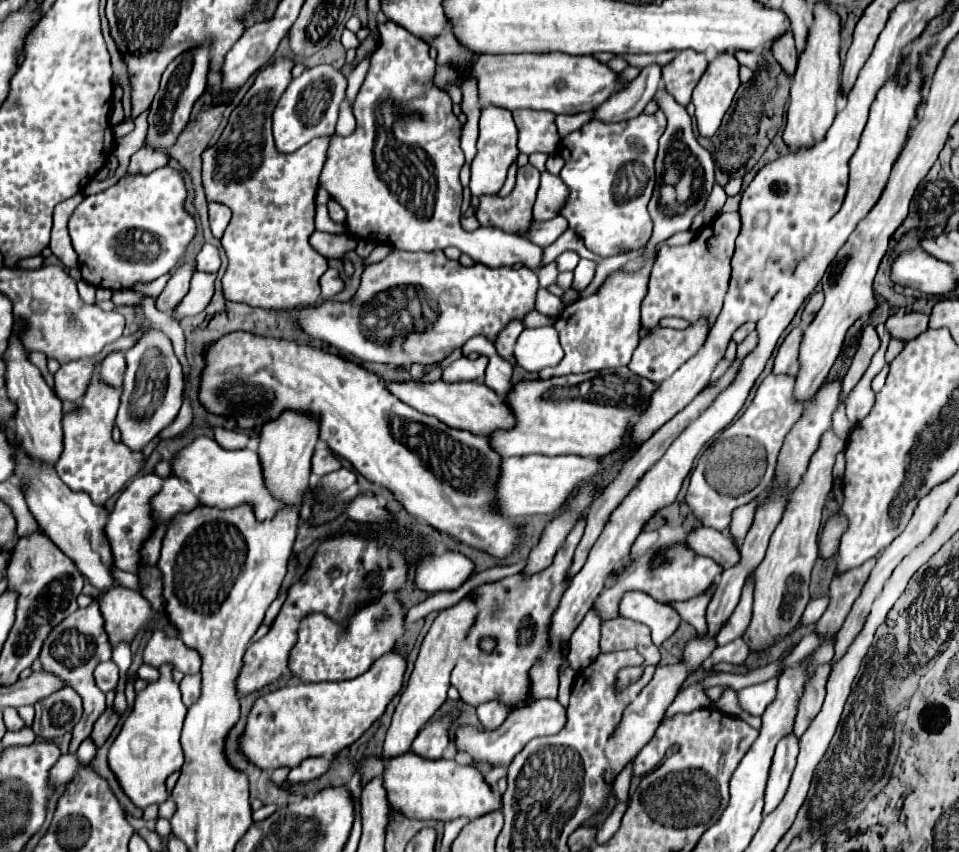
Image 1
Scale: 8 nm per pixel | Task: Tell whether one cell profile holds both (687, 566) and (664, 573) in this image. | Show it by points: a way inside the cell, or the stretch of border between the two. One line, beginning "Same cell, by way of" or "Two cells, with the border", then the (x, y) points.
Same cell, by way of (679, 574)

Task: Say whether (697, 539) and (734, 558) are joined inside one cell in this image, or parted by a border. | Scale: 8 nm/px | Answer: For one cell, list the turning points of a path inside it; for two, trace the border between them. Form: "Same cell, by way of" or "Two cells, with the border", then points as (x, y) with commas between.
Same cell, by way of (716, 546)

